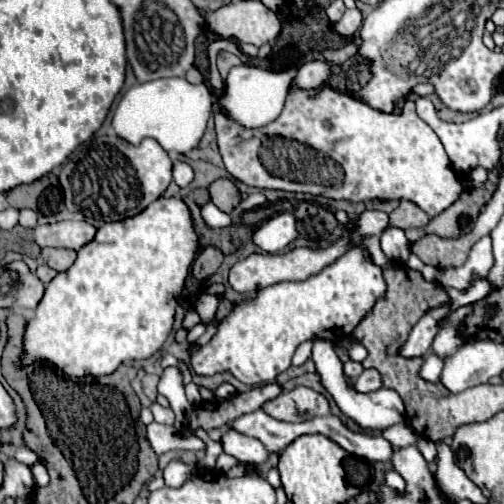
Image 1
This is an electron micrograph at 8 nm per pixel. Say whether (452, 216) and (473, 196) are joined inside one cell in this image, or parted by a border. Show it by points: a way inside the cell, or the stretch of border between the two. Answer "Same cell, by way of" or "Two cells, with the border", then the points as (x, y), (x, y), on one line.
Same cell, by way of (461, 206)

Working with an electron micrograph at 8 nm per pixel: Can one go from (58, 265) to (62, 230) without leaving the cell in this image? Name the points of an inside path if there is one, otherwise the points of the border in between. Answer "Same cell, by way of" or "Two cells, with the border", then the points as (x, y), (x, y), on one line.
Two cells, with the border (40, 248), (65, 248), (72, 249), (73, 251), (77, 252)

